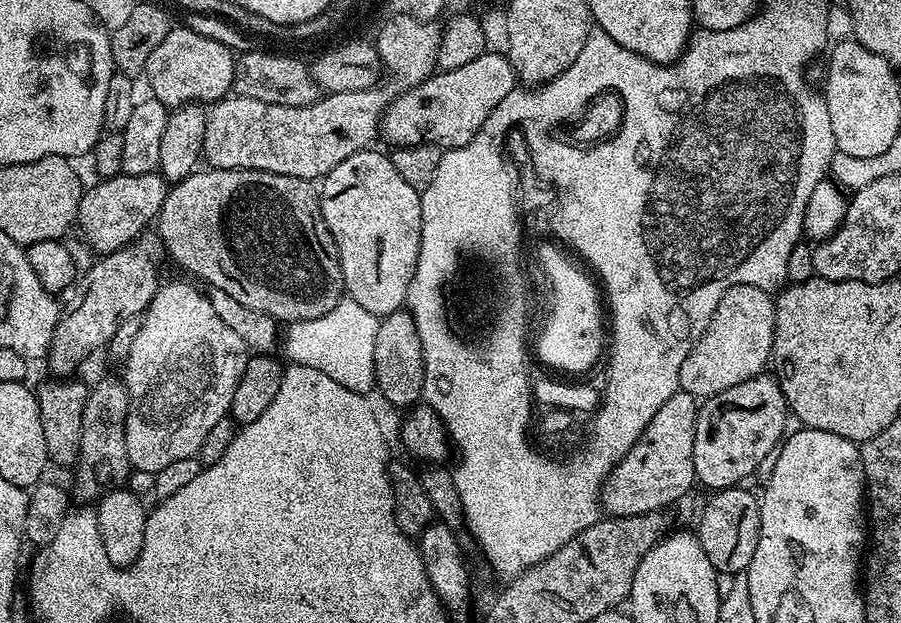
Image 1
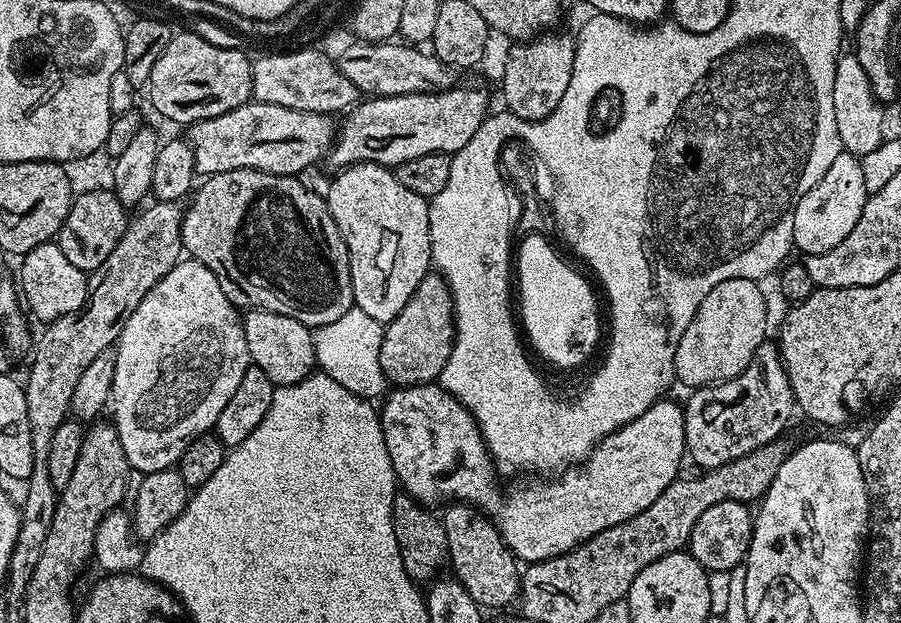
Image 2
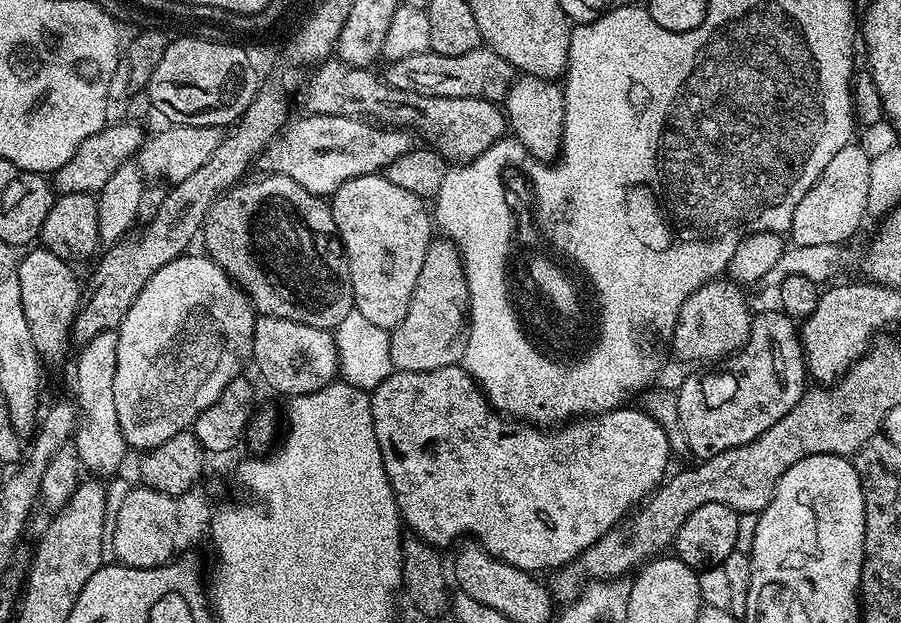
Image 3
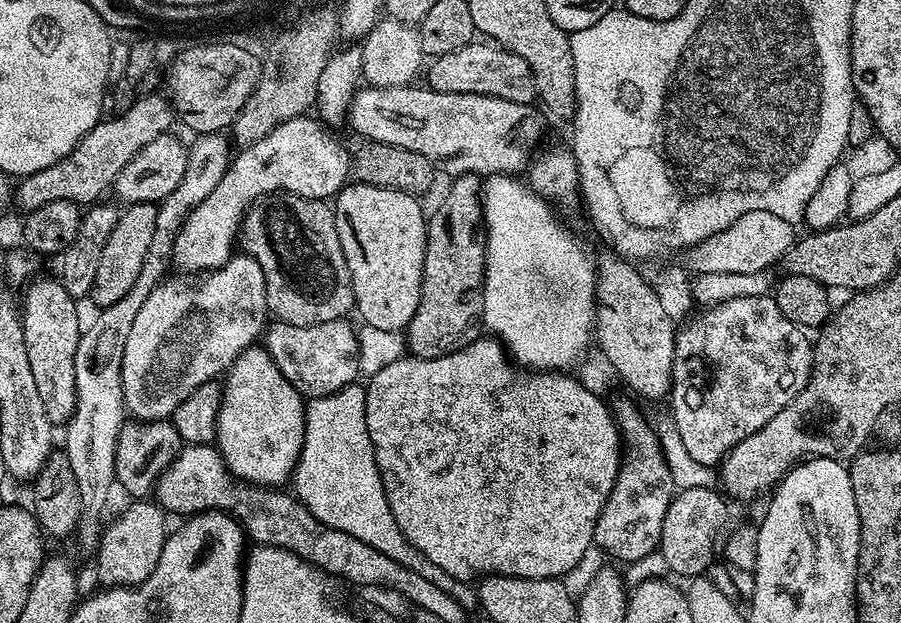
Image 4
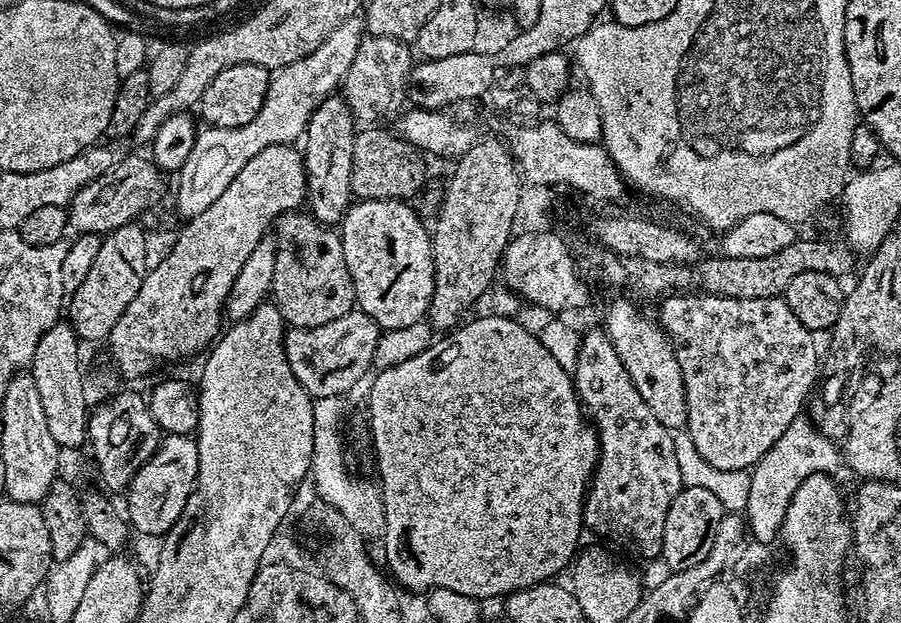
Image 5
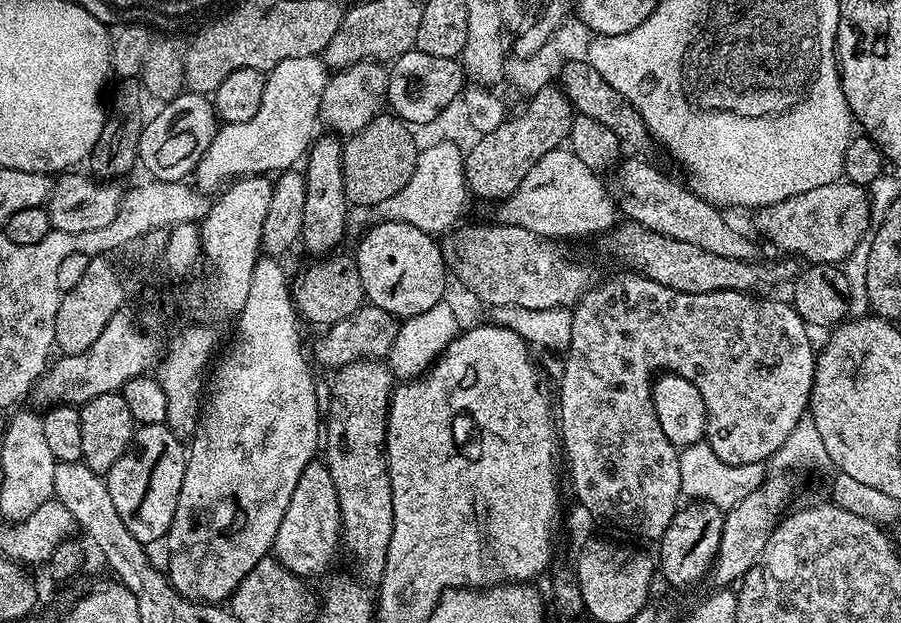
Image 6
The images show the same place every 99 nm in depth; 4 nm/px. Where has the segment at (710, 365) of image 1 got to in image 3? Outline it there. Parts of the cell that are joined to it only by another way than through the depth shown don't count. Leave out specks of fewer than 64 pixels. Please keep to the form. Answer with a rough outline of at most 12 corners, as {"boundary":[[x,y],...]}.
{"boundary":[[731,278],[708,281],[671,325],[680,360],[739,352],[753,309]]}

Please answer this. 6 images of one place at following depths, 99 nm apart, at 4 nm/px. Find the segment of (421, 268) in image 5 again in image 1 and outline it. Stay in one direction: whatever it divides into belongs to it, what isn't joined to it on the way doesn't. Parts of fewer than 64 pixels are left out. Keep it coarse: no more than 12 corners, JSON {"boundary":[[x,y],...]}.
{"boundary":[[365,150],[318,184],[347,299],[401,311],[420,192]]}

